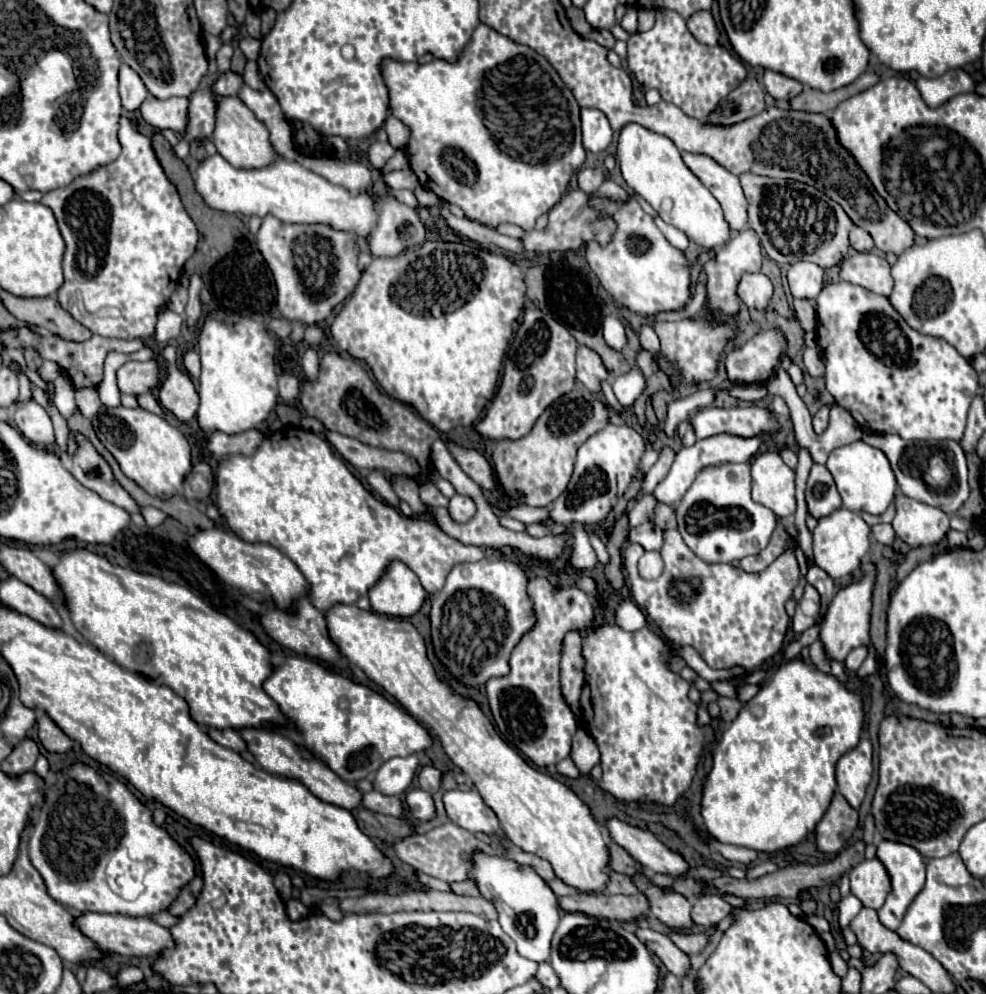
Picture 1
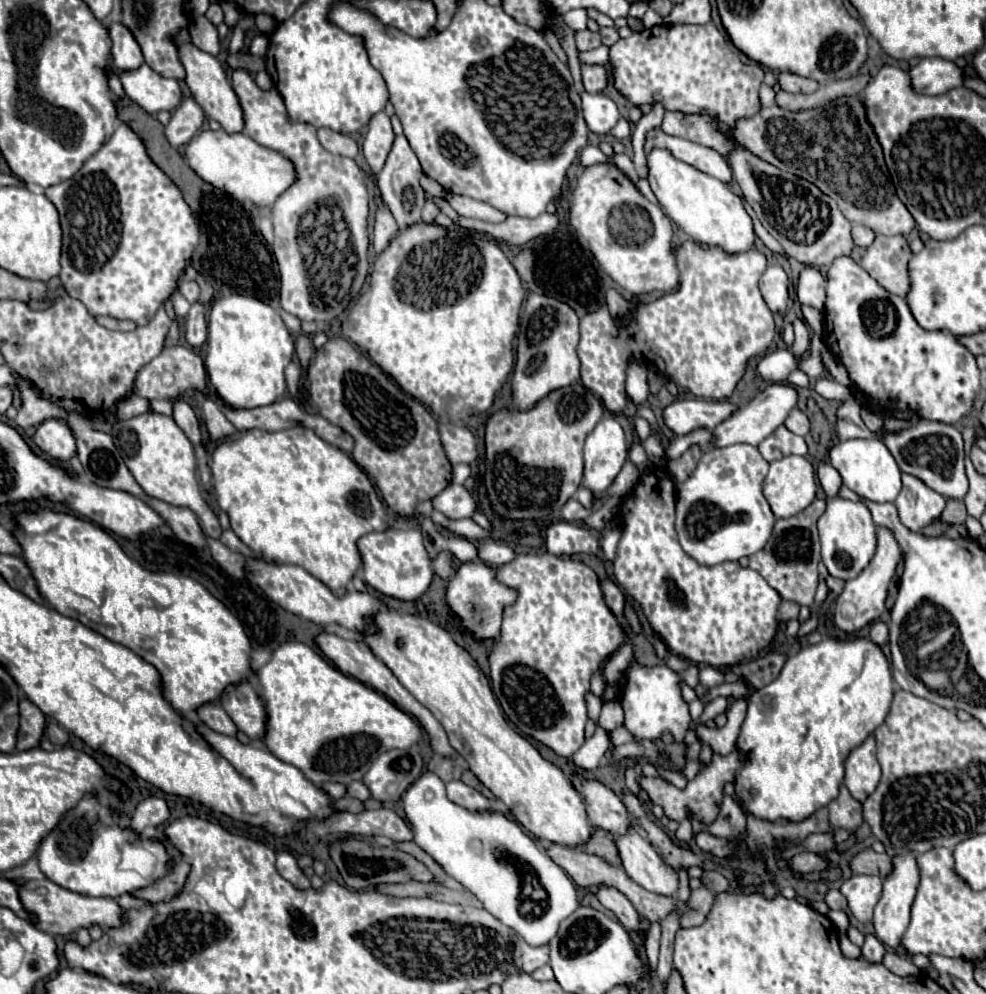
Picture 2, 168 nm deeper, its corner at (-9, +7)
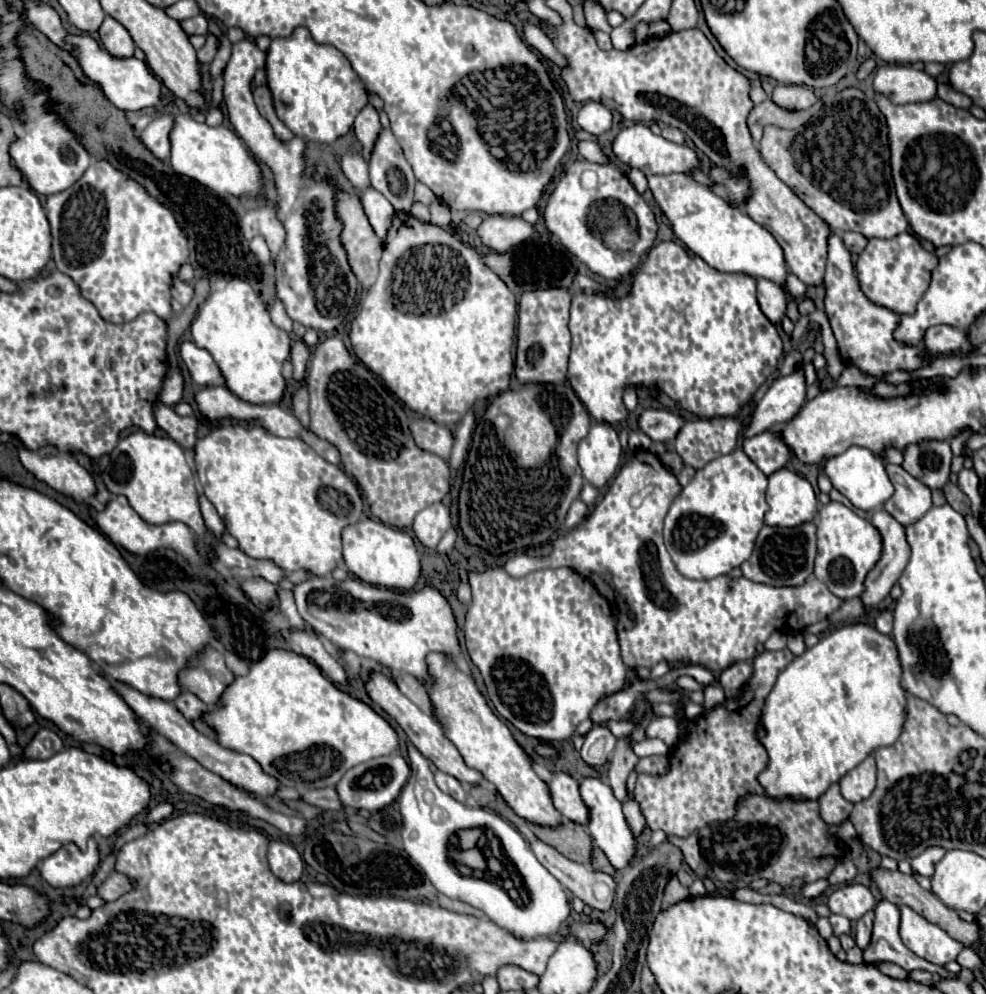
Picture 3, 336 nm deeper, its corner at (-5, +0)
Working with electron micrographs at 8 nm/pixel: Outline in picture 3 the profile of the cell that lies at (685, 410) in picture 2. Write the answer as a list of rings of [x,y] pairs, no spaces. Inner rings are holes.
[[[646,409],[638,419],[640,431],[654,441],[674,441],[684,419],[666,409]]]

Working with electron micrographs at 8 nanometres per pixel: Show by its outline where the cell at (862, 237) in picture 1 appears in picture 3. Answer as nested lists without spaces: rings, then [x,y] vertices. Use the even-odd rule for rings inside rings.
[[[846,231],[846,233],[842,235],[842,239],[844,239],[844,245],[848,247],[850,253],[862,253],[864,247],[866,247],[866,243],[868,243],[868,239],[866,239],[864,235],[854,233],[854,231]]]

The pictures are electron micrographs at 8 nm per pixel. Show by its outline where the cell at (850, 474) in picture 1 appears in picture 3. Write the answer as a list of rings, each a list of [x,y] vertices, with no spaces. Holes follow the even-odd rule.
[[[850,447],[842,455],[828,459],[826,465],[824,465],[824,473],[832,481],[834,489],[838,489],[854,507],[858,507],[862,511],[872,513],[876,509],[882,509],[884,503],[894,493],[894,487],[892,487],[892,483],[890,483],[890,479],[886,475],[886,469],[884,469],[884,461],[878,459],[866,447]]]

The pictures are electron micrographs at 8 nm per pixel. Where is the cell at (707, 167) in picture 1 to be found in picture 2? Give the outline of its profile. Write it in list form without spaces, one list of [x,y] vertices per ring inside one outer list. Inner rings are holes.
[[[660,130],[648,132],[646,138],[646,152],[650,152],[652,146],[658,148],[668,148],[678,160],[692,164],[694,168],[698,168],[700,172],[706,172],[718,180],[722,180],[724,184],[732,182],[732,166],[728,164],[726,158],[722,158],[716,150],[700,146],[696,142],[684,140],[684,138],[676,138],[676,136],[668,136]]]

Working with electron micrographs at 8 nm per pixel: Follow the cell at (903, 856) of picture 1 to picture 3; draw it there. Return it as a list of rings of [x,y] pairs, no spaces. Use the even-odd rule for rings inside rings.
[[[880,901],[876,905],[874,929],[872,929],[868,949],[862,951],[864,963],[876,965],[880,961],[886,961],[886,963],[896,963],[896,965],[904,967],[906,971],[926,969],[930,973],[938,973],[940,977],[952,977],[952,973],[946,973],[942,967],[932,965],[932,963],[924,961],[922,957],[916,957],[912,951],[908,951],[908,947],[902,943],[902,939],[898,935],[898,927],[900,927],[898,905],[894,905],[890,901]]]

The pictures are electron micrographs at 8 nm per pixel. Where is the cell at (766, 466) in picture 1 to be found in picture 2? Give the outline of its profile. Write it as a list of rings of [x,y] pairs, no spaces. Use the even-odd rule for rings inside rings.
[[[784,456],[770,462],[762,492],[776,518],[790,518],[816,498],[816,474],[804,456]]]

